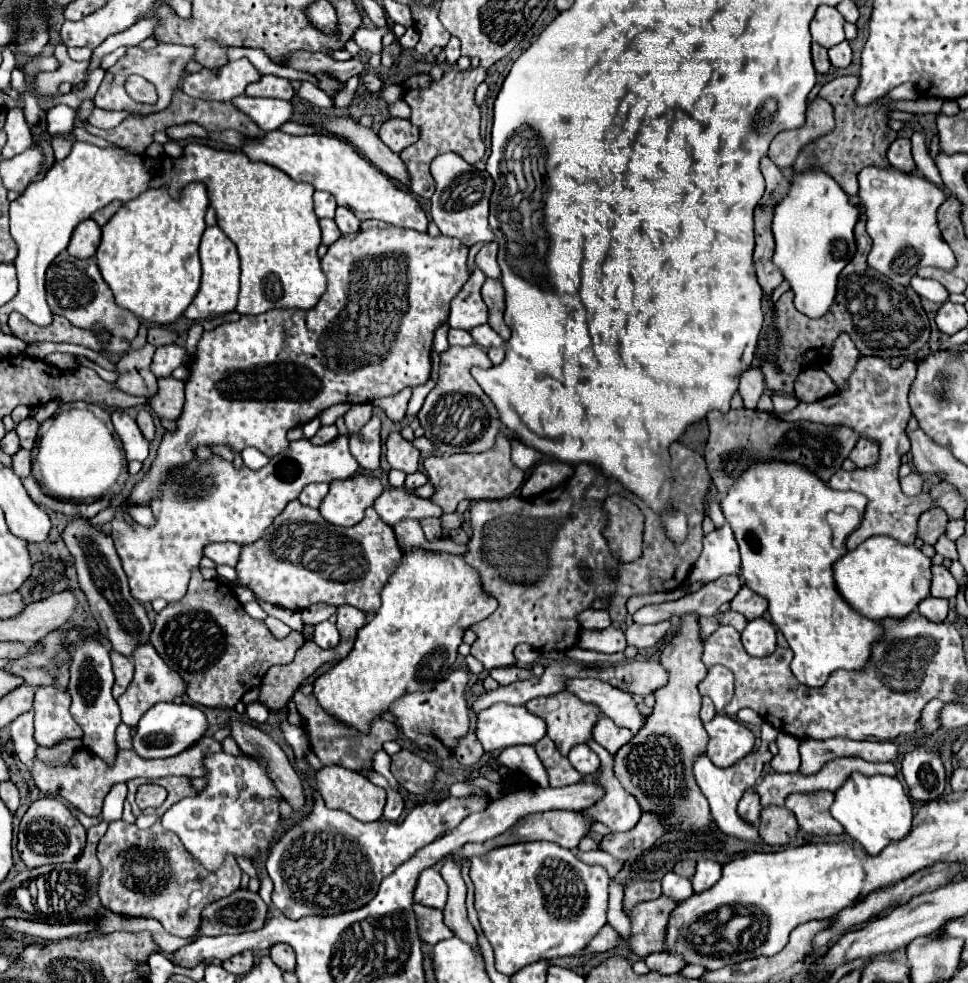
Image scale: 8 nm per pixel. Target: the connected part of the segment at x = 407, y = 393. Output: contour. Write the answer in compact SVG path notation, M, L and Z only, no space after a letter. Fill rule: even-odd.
M403 388L399 394L387 396L387 398L379 398L373 404L381 406L391 422L401 422L403 416L405 416L405 408L407 408L407 402L411 398L411 392L413 392L413 388Z

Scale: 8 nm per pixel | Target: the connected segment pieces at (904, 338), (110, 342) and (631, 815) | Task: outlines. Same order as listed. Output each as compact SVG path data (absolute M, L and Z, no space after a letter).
M859 220L855 224L855 242L857 254L843 268L837 284L837 298L831 310L821 320L811 320L799 314L793 306L793 292L785 292L777 304L777 330L779 344L775 350L775 360L767 360L761 364L765 374L765 384L771 392L793 394L793 382L803 368L821 366L827 362L829 350L839 336L839 332L851 334L863 356L879 356L879 358L895 358L895 356L911 356L917 354L929 340L931 328L929 318L921 306L921 298L913 288L893 290L889 282L883 280L881 274L873 272L867 264L867 252L871 248L871 238L865 232L865 222Z
M61 252L53 264L47 268L47 304L53 314L65 316L73 326L85 328L91 332L107 332L109 338L101 340L103 350L109 354L121 354L129 350L129 342L137 336L139 320L129 310L123 310L115 304L111 288L101 278L95 258L77 260L67 252Z
M589 740L587 744L593 750L597 750L597 756L601 760L601 768L597 774L597 786L601 786L605 794L601 800L597 800L589 808L581 810L581 814L605 824L611 832L627 832L639 822L641 808L639 808L637 800L615 778L613 756L593 740Z

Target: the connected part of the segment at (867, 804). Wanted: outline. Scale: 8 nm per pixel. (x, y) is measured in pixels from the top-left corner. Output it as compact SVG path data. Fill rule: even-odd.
M851 774L849 780L835 792L831 814L837 822L841 822L845 832L865 848L867 854L875 854L875 850L883 850L891 842L903 840L913 828L909 796L905 794L901 782L891 776L867 778L863 774Z

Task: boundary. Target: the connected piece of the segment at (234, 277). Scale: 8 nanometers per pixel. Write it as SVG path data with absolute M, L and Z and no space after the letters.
M211 226L203 232L201 246L199 246L203 276L201 276L201 288L193 300L193 304L185 310L185 316L191 320L211 318L225 312L235 310L237 306L237 294L239 294L239 256L233 242L221 232L219 226Z

